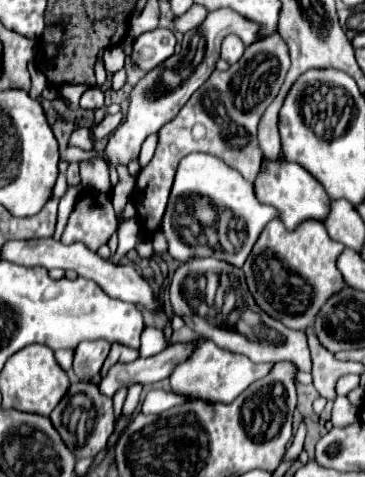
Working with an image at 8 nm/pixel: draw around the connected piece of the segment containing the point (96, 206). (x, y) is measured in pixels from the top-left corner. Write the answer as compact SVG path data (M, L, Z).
M98 192L86 194L70 214L66 230L62 234L62 244L82 242L86 248L96 252L102 244L108 242L116 228L118 222L110 196Z

